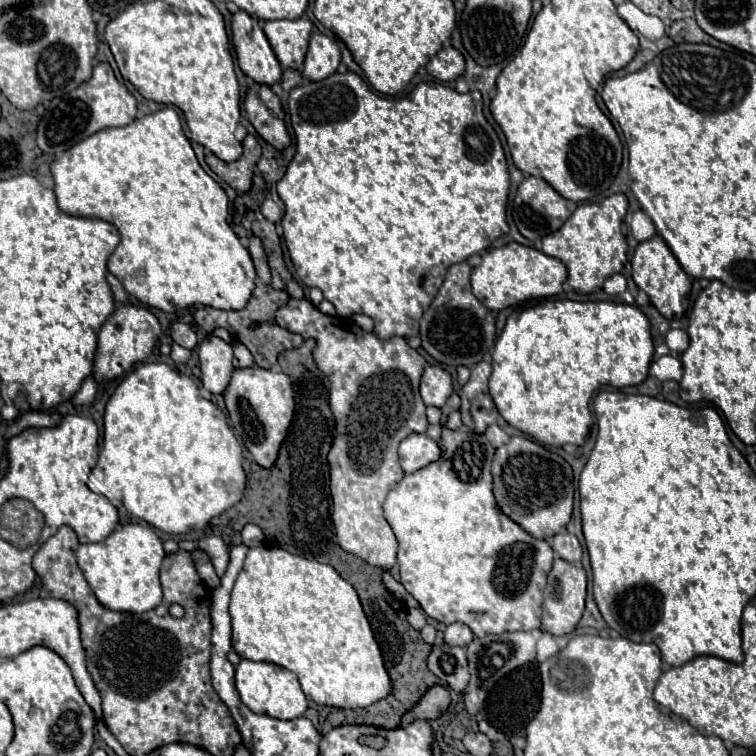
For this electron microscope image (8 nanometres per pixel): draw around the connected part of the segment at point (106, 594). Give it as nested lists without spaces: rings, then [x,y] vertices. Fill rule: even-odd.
[[[118,524],[105,541],[79,545],[75,555],[89,587],[103,607],[113,611],[145,613],[161,603],[163,591],[159,583],[159,569],[165,559],[165,551],[161,539],[149,525]]]

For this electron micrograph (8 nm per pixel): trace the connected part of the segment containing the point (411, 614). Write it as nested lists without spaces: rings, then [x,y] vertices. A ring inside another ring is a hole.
[[[421,608],[409,609],[407,620],[411,623],[411,627],[415,627],[415,629],[423,629],[427,624],[427,616]]]

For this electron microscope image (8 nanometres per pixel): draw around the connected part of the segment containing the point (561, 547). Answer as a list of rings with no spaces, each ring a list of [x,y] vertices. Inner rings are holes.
[[[557,533],[551,539],[551,547],[565,561],[571,561],[571,563],[581,561],[581,545],[579,545],[577,537],[571,533]]]

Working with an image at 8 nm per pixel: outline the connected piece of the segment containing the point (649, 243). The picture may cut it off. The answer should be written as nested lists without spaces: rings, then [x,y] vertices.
[[[659,235],[639,243],[631,259],[631,265],[633,265],[633,281],[637,283],[639,289],[643,289],[649,295],[651,303],[659,309],[659,313],[667,319],[679,319],[687,309],[687,285],[691,291],[691,279],[687,283],[689,275],[683,271],[683,267],[667,247],[667,243]]]

